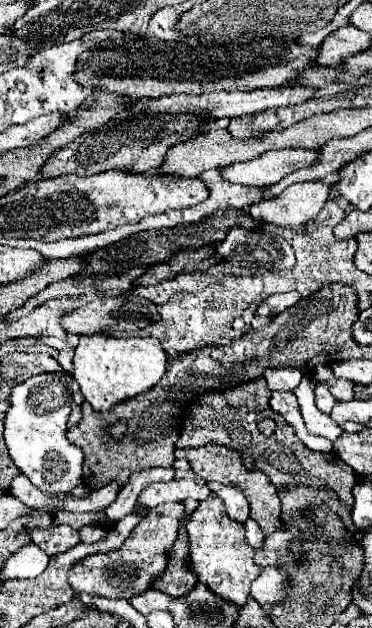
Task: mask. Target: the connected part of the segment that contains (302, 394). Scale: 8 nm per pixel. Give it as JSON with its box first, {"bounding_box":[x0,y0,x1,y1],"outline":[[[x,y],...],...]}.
{"bounding_box":[295,377,341,441],"outline":[[[303,377],[295,395],[299,399],[299,409],[301,409],[301,415],[303,415],[303,421],[309,429],[309,433],[317,433],[321,437],[329,437],[331,441],[335,441],[339,435],[341,435],[341,427],[325,413],[321,413],[315,405],[315,395],[313,395],[313,389],[315,389],[317,381],[313,377]]]}

